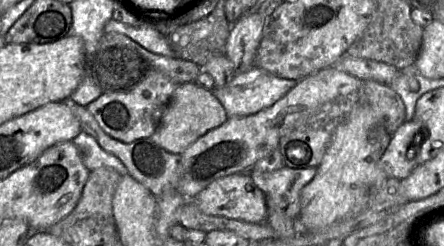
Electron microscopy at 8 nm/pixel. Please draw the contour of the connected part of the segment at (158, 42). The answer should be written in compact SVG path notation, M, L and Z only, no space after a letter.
M110 19L105 24L103 30L106 33L123 34L141 45L146 50L157 55L176 58L176 52L174 52L170 47L167 37L160 33L157 28L146 24L131 26L114 19Z

